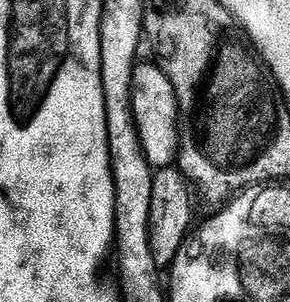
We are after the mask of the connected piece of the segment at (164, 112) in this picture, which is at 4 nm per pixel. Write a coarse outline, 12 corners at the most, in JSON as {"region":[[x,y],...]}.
{"region":[[159,64],[136,66],[132,110],[146,159],[177,160],[182,110]]}

